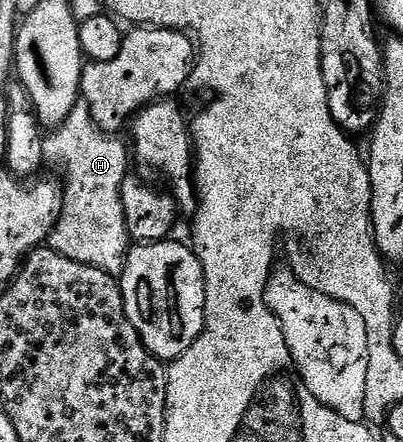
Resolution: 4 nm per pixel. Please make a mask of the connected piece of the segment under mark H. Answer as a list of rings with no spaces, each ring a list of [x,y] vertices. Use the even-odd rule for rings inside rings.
[[[81,100],[51,134],[43,144],[43,156],[49,165],[62,169],[64,185],[62,211],[50,233],[49,249],[68,256],[68,260],[121,275],[126,266],[126,251],[132,245],[122,203],[122,182],[128,173],[127,143],[125,146],[118,136],[98,127],[88,104]]]

